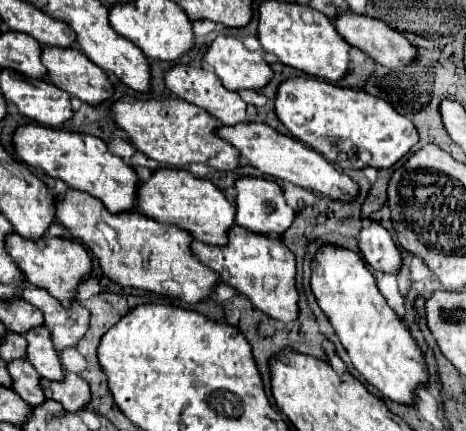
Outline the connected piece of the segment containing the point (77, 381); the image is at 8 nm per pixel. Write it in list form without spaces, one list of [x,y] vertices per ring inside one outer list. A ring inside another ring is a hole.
[[[67,372],[65,378],[59,382],[57,380],[43,382],[43,392],[47,398],[53,398],[59,404],[63,404],[63,408],[69,412],[83,410],[83,406],[91,400],[91,392],[89,392],[87,382],[71,372]]]

